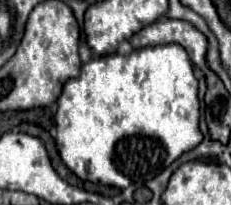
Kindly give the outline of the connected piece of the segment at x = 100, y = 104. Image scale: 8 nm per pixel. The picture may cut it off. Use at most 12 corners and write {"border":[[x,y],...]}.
{"border":[[177,44],[89,60],[57,100],[81,180],[141,186],[201,142]]}

